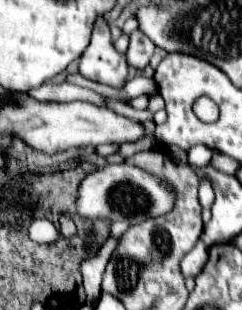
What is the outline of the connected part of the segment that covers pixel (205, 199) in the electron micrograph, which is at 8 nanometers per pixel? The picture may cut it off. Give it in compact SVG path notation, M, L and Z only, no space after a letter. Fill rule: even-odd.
M204 179L204 181L200 182L198 195L199 195L199 202L202 208L210 209L214 202L214 192L208 179Z

